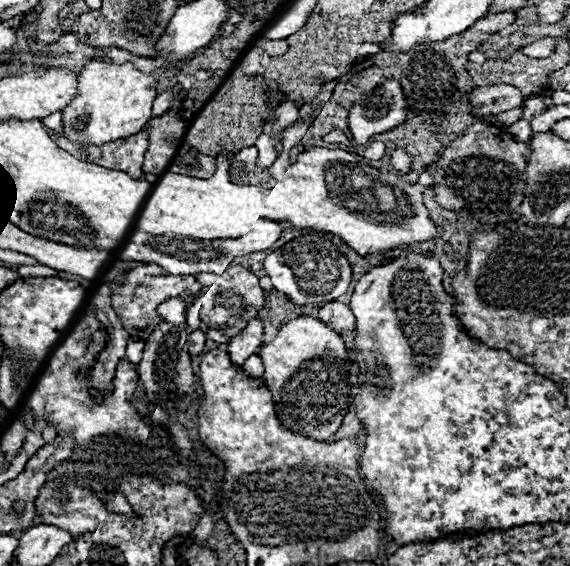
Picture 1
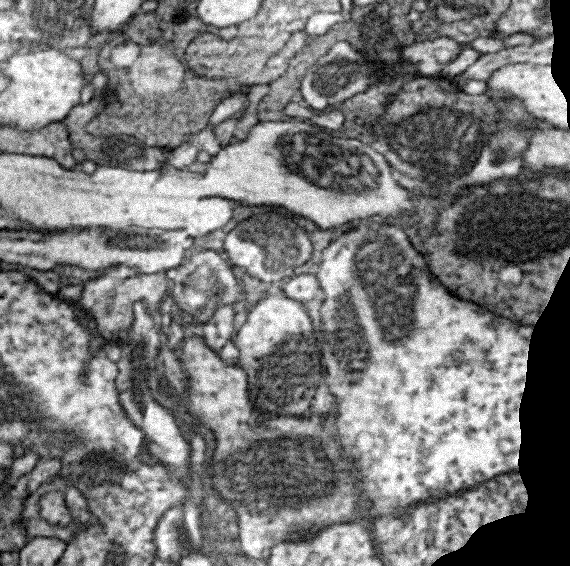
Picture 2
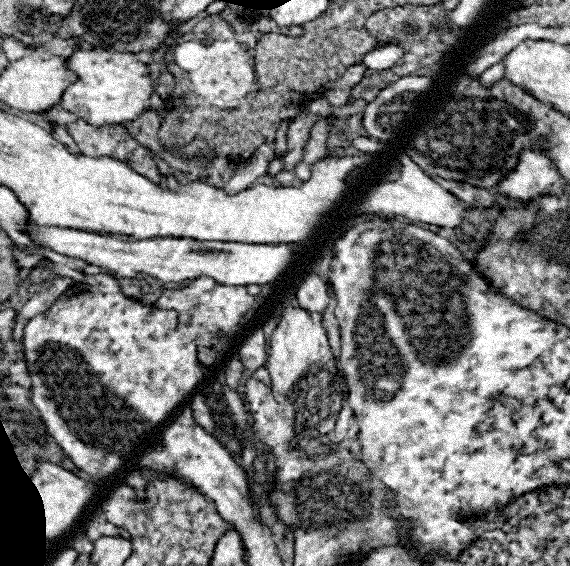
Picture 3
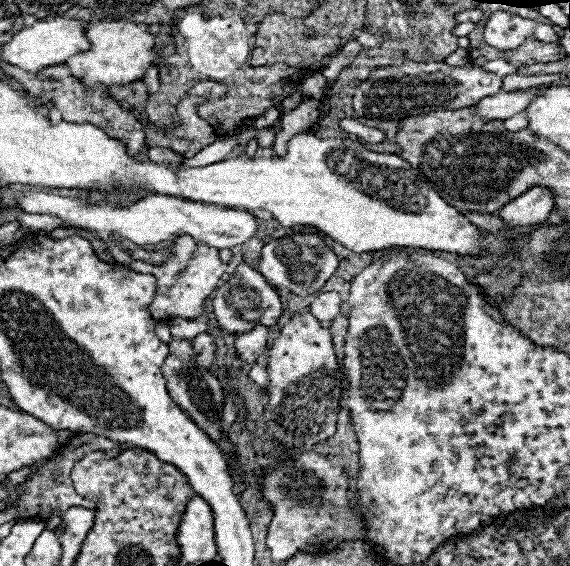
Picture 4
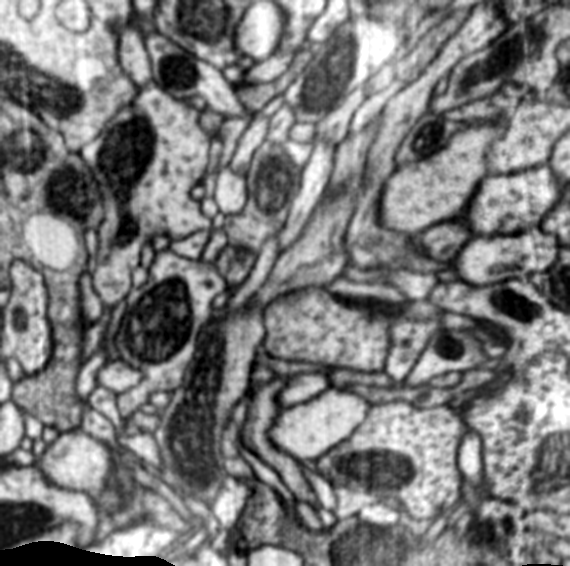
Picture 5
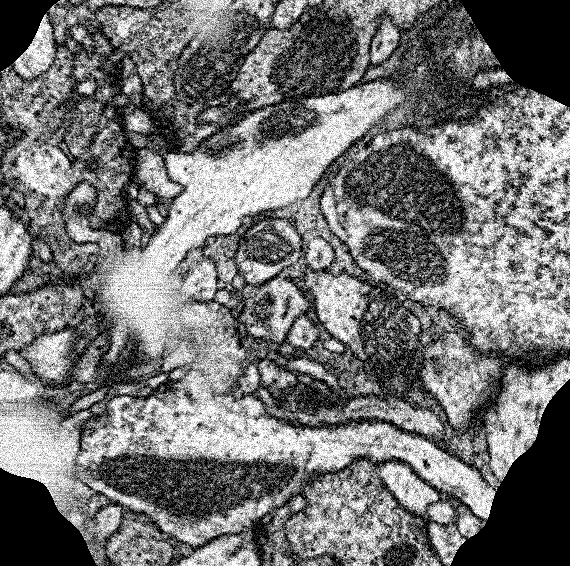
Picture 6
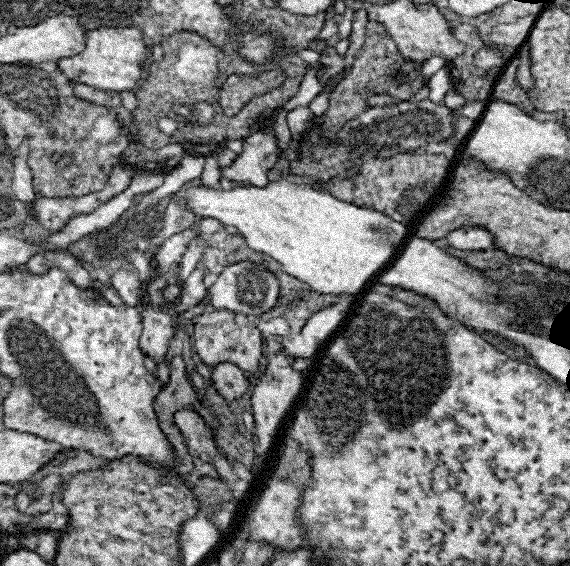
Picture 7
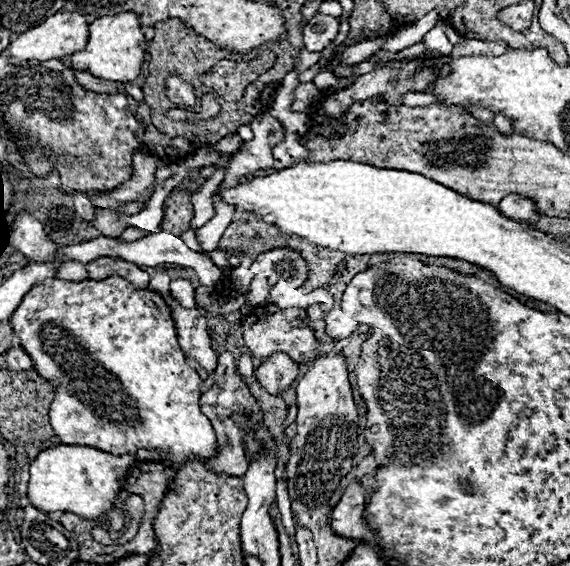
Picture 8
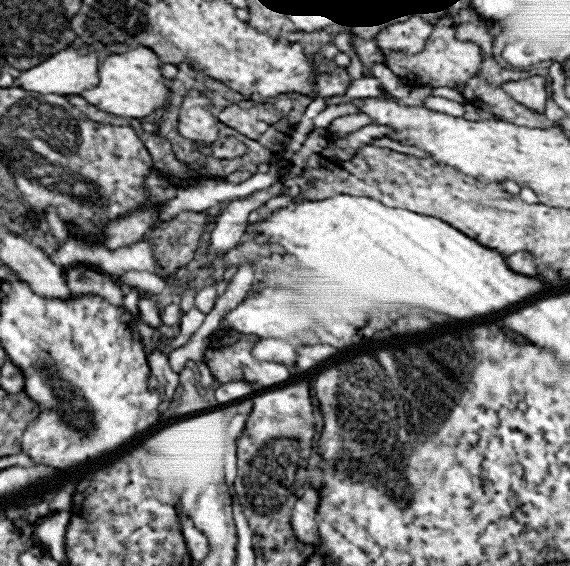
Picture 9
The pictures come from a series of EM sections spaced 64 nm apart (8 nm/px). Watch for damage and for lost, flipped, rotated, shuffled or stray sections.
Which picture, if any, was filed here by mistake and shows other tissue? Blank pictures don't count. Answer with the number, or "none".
5

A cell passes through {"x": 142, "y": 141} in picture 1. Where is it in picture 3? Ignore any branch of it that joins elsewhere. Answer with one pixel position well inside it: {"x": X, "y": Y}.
{"x": 118, "y": 142}

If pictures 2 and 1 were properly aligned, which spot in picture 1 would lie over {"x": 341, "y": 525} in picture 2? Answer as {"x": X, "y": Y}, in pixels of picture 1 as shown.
{"x": 354, "y": 561}

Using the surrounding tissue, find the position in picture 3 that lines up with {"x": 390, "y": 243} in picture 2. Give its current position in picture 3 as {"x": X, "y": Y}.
{"x": 420, "y": 241}

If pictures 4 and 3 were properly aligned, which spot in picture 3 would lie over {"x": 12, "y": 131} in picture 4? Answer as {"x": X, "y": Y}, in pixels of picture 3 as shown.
{"x": 40, "y": 169}

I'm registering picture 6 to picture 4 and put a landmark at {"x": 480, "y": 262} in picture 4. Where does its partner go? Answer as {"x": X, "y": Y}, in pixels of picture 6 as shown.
{"x": 391, "y": 108}

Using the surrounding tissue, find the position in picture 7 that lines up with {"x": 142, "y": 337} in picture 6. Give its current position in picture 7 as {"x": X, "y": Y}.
{"x": 119, "y": 232}

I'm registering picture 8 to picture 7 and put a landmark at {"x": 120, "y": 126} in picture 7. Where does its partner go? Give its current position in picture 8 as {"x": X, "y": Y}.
{"x": 130, "y": 117}

